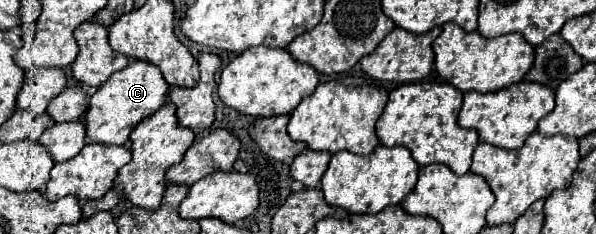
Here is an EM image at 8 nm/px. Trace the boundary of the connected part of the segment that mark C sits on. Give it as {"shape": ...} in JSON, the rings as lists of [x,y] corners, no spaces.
{"shape":[[[131,60],[127,68],[113,74],[89,100],[87,110],[87,138],[91,142],[101,144],[125,144],[131,130],[147,116],[151,116],[155,110],[159,110],[167,98],[169,84],[165,84],[165,78],[153,64],[147,60]]]}

